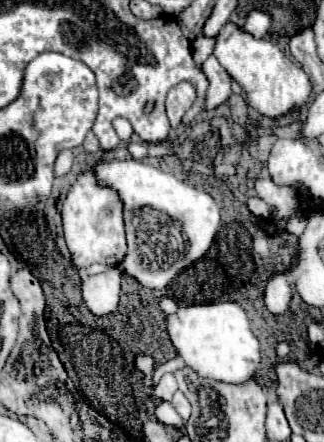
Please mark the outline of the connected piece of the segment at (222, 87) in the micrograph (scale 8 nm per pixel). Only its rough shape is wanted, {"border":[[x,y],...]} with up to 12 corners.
{"border":[[211,55],[203,63],[209,79],[205,109],[231,95],[231,77]]}

